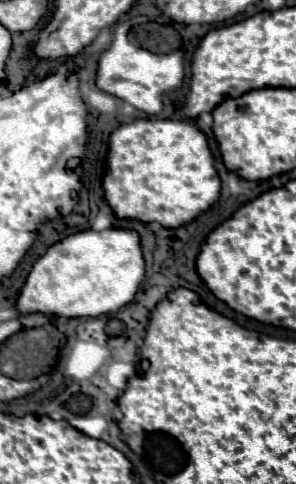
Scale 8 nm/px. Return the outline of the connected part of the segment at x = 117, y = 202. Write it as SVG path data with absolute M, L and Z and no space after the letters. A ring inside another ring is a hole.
M135 119L119 125L109 135L107 165L105 201L119 219L157 221L165 229L177 229L219 199L221 181L213 167L207 137L187 121Z

